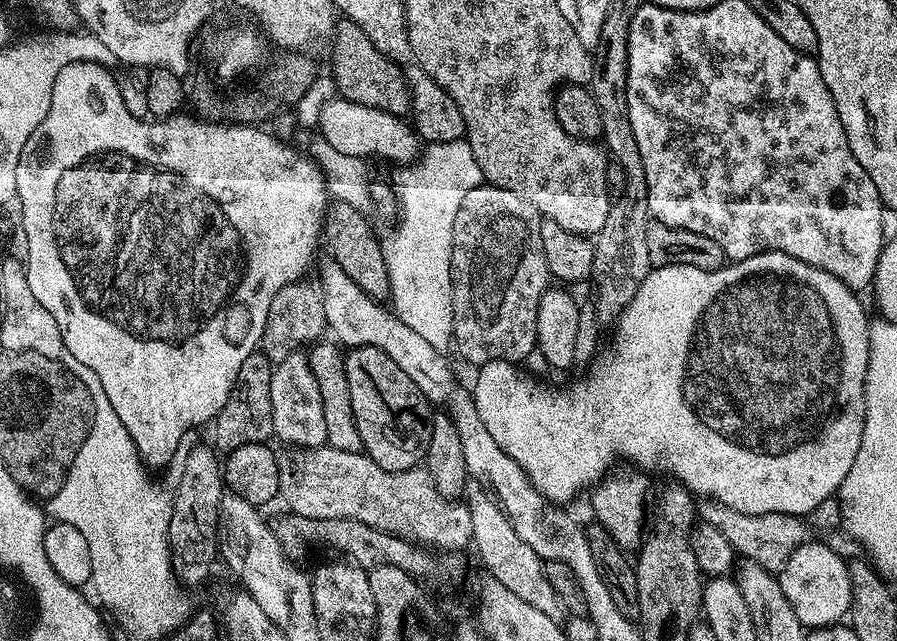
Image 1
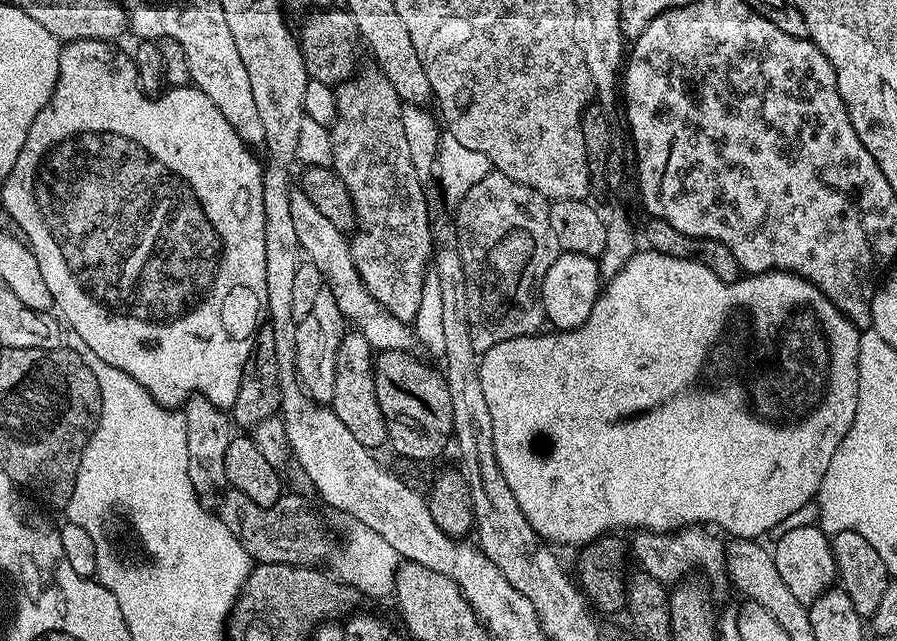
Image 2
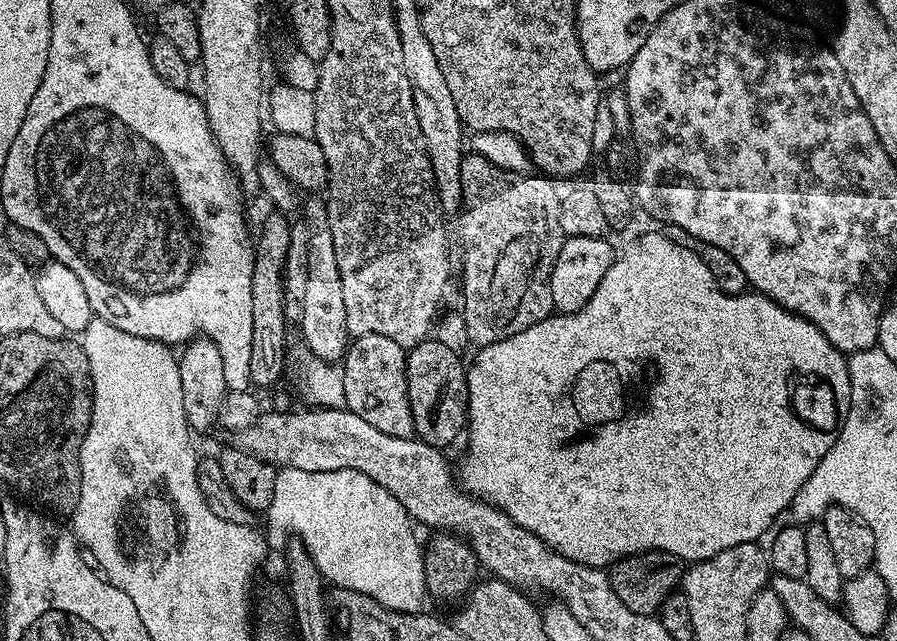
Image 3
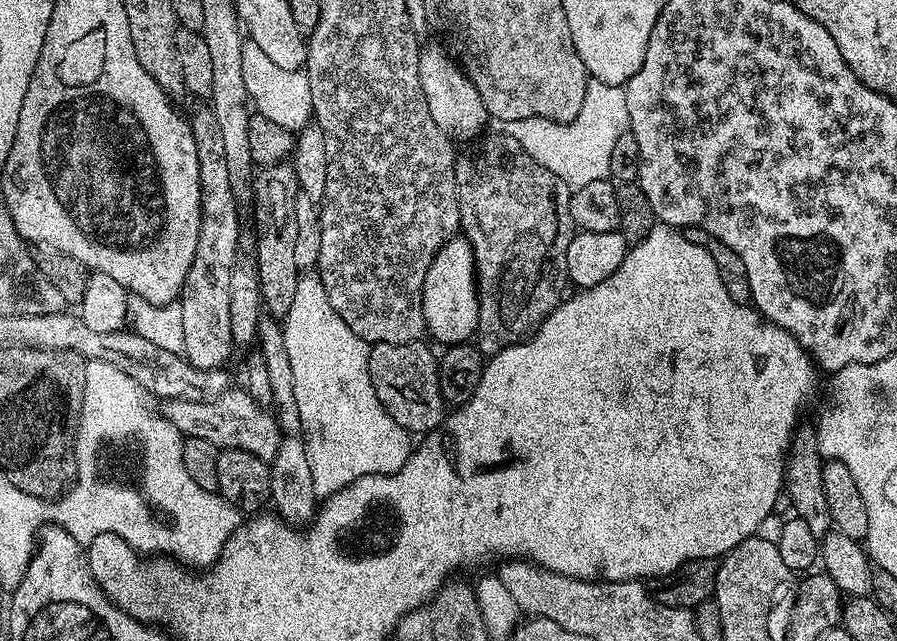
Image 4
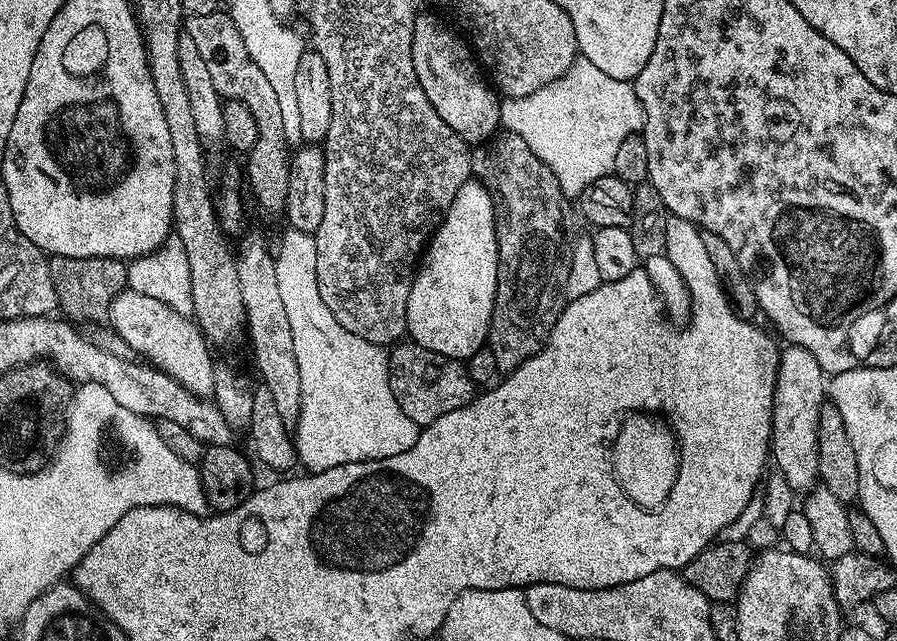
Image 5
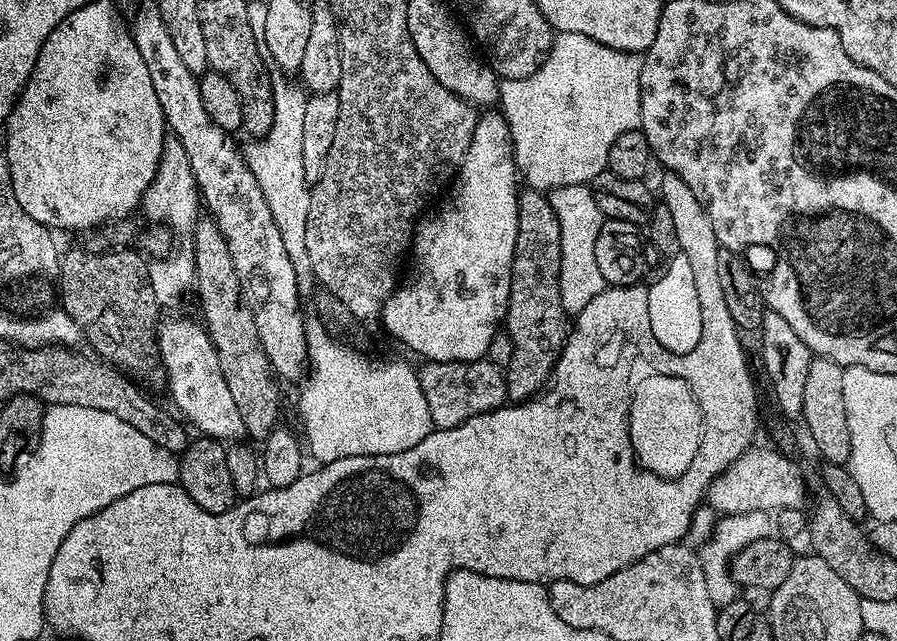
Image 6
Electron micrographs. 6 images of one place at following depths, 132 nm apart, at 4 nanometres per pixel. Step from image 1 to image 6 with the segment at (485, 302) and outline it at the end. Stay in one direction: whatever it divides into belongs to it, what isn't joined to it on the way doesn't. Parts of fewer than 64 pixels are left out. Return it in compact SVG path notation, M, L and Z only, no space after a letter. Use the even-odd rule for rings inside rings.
M524 190L519 193L520 217L518 218L518 242L512 263L512 281L510 282L510 298L508 310L504 313L503 327L512 339L514 354L510 354L510 362L506 366L508 378L508 400L523 402L539 396L551 381L552 372L560 361L560 351L568 339L570 316L562 306L560 293L560 267L562 266L562 230L558 230L558 218L554 218L554 210L550 206L547 195L543 191Z

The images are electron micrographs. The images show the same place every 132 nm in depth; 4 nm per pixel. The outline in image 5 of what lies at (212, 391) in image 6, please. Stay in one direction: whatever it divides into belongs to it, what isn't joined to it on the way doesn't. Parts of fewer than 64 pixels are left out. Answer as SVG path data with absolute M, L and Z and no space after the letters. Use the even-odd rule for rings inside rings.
M123 290L112 299L107 323L112 324L113 330L124 339L126 347L137 352L137 357L186 386L186 390L195 396L211 397L216 369L214 359L212 360L213 349L204 339L195 319L178 314L166 306L166 302L158 302L158 298Z

